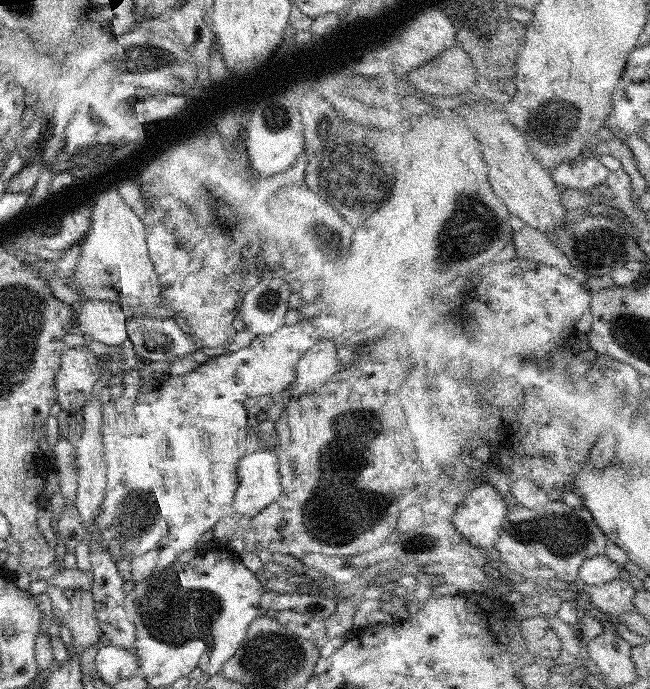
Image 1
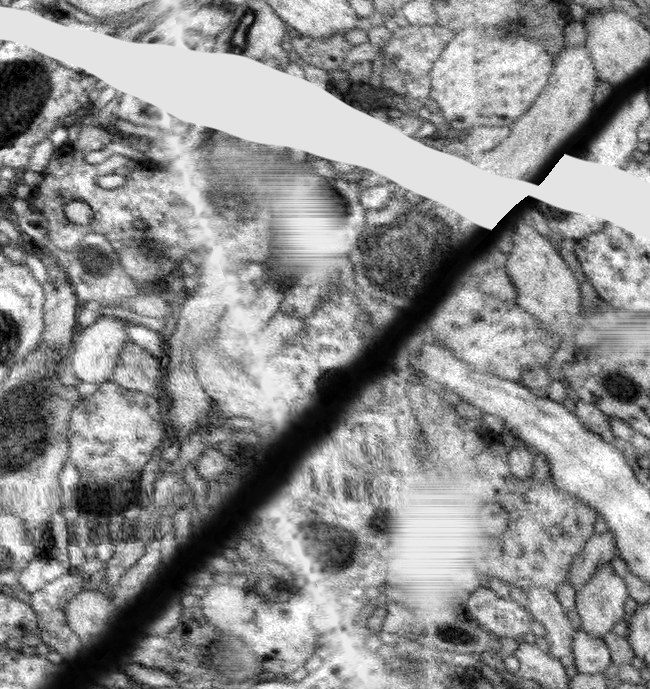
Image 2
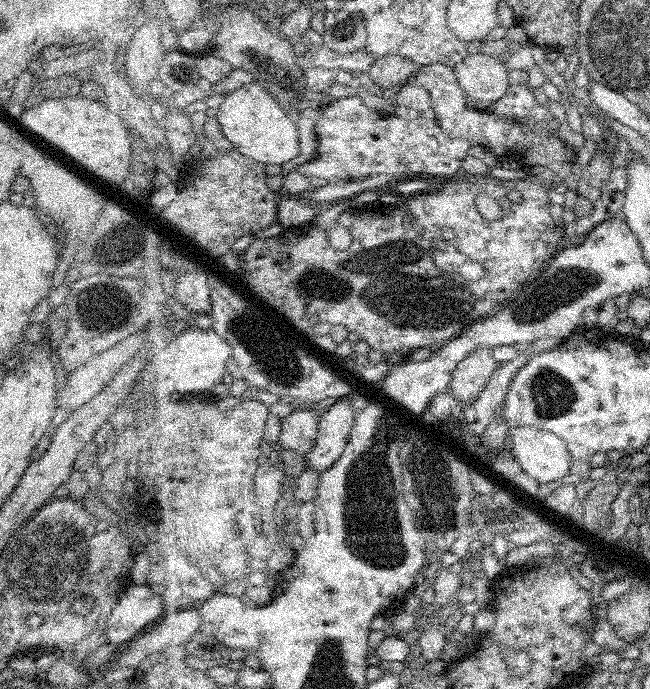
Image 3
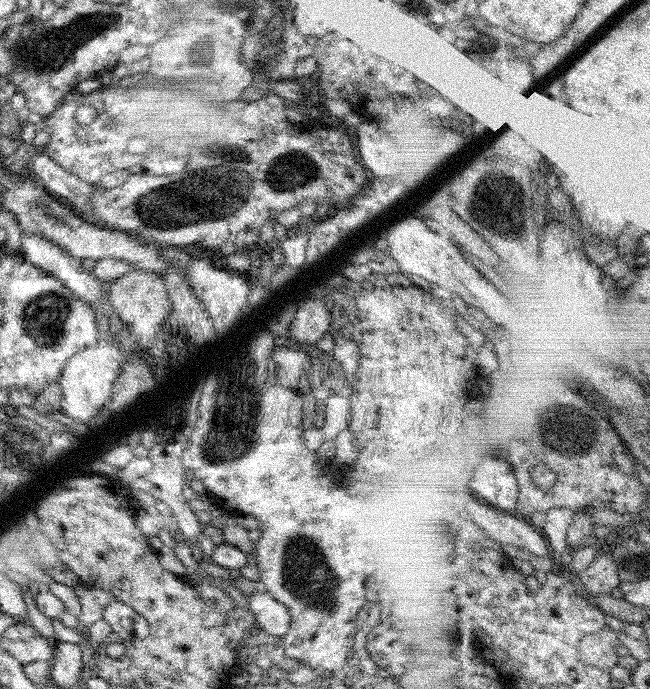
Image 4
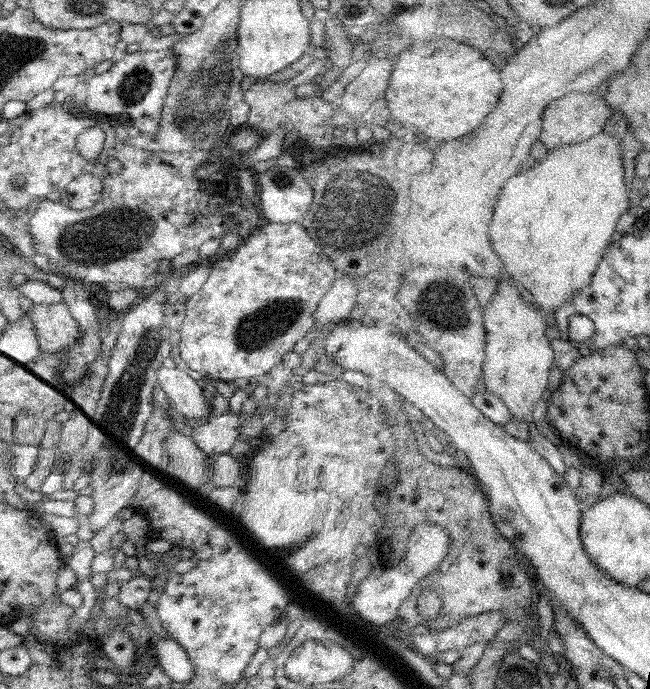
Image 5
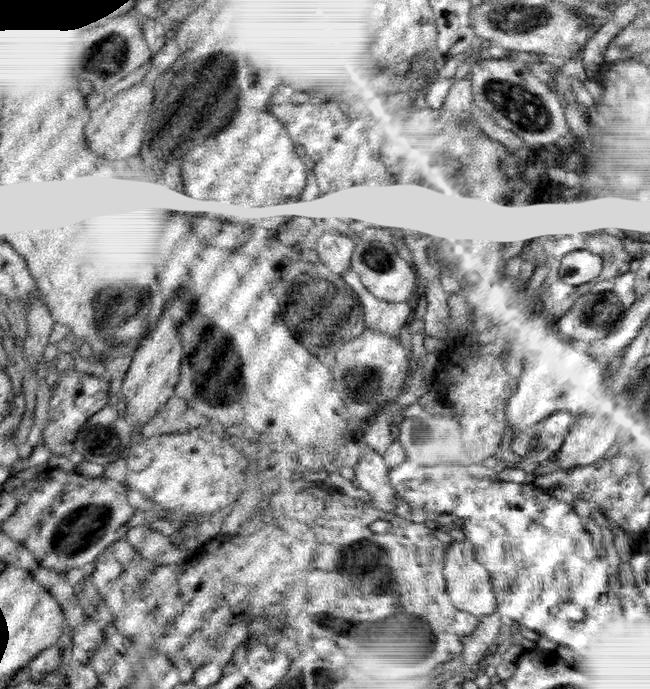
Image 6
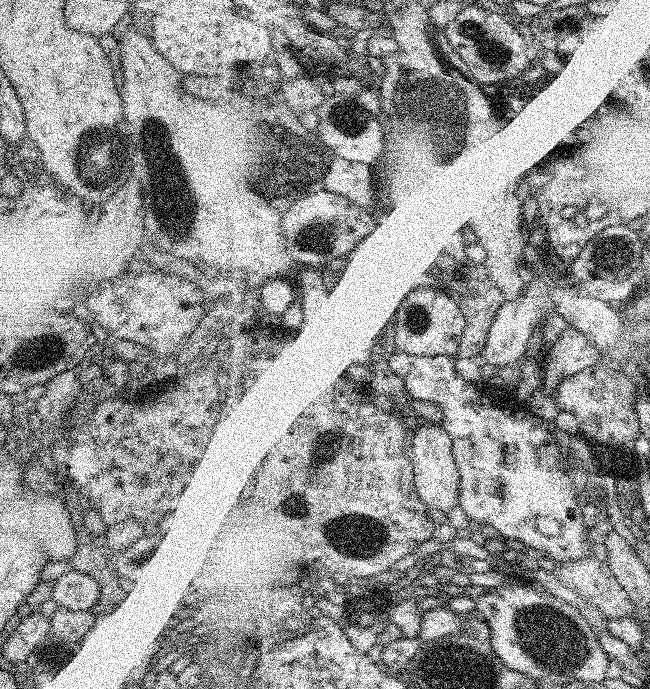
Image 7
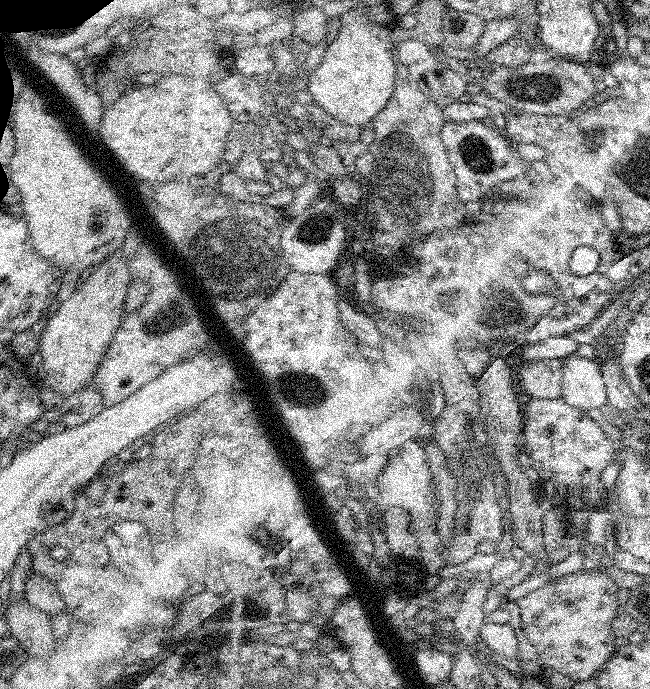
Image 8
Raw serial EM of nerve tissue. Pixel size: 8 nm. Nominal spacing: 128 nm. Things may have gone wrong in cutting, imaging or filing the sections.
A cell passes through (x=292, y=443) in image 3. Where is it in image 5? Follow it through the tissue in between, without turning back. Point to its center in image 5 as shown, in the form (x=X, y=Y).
(x=219, y=434)

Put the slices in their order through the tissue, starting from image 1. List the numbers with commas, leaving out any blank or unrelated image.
1, 6, 7, 2, 8, 5, 4, 3

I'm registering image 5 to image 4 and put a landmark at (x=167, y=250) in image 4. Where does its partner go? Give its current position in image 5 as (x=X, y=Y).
(x=73, y=283)

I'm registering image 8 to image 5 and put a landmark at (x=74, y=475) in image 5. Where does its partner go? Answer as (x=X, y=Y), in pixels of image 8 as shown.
(x=515, y=536)

